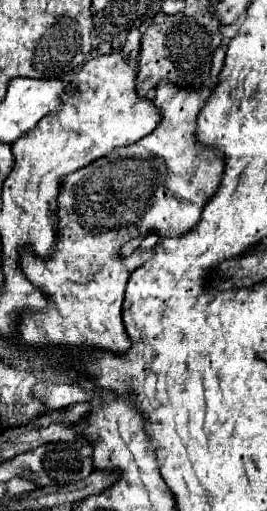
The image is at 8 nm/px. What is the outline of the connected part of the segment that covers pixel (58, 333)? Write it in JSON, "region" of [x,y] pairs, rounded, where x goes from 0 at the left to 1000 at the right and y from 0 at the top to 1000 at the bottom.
{"region":[[[599,160],[599,168],[584,172],[577,200],[607,215],[607,235],[569,262],[539,266],[532,274],[502,278],[494,286],[419,294],[419,301],[404,301],[390,309],[367,309],[360,317],[345,317],[345,325],[315,325],[315,329],[300,329],[300,333],[232,348],[225,387],[217,387],[217,407],[210,407],[217,438],[210,438],[202,497],[187,497],[180,505],[157,505],[157,501],[127,497],[127,489],[105,489],[105,481],[90,481],[90,489],[75,489],[75,528],[90,532],[90,540],[127,560],[157,560],[157,571],[180,579],[180,599],[165,607],[90,607],[90,614],[75,614],[75,630],[82,630],[75,634],[75,661],[82,661],[90,673],[105,673],[105,677],[225,677],[225,681],[292,681],[292,685],[307,685],[307,681],[390,681],[390,685],[419,685],[419,689],[464,689],[464,685],[487,681],[487,665],[479,665],[472,646],[457,638],[457,583],[464,583],[464,568],[472,568],[472,552],[479,552],[487,536],[509,524],[524,524],[532,517],[547,517],[547,509],[569,501],[569,489],[539,493],[539,489],[517,485],[487,505],[449,505],[442,493],[449,493],[457,477],[472,477],[479,470],[494,470],[509,462],[539,462],[539,458],[562,458],[562,454],[584,454],[599,462],[682,462],[682,458],[697,458],[712,446],[727,446],[742,438],[764,399],[787,391],[787,384],[801,384],[801,376],[816,372],[824,348],[839,341],[839,305],[816,294],[757,286],[734,270],[734,231],[772,204],[772,192],[757,188],[757,172],[764,168],[749,168],[749,176],[704,176],[704,172],[682,172],[682,168],[644,168],[644,160]]]}

